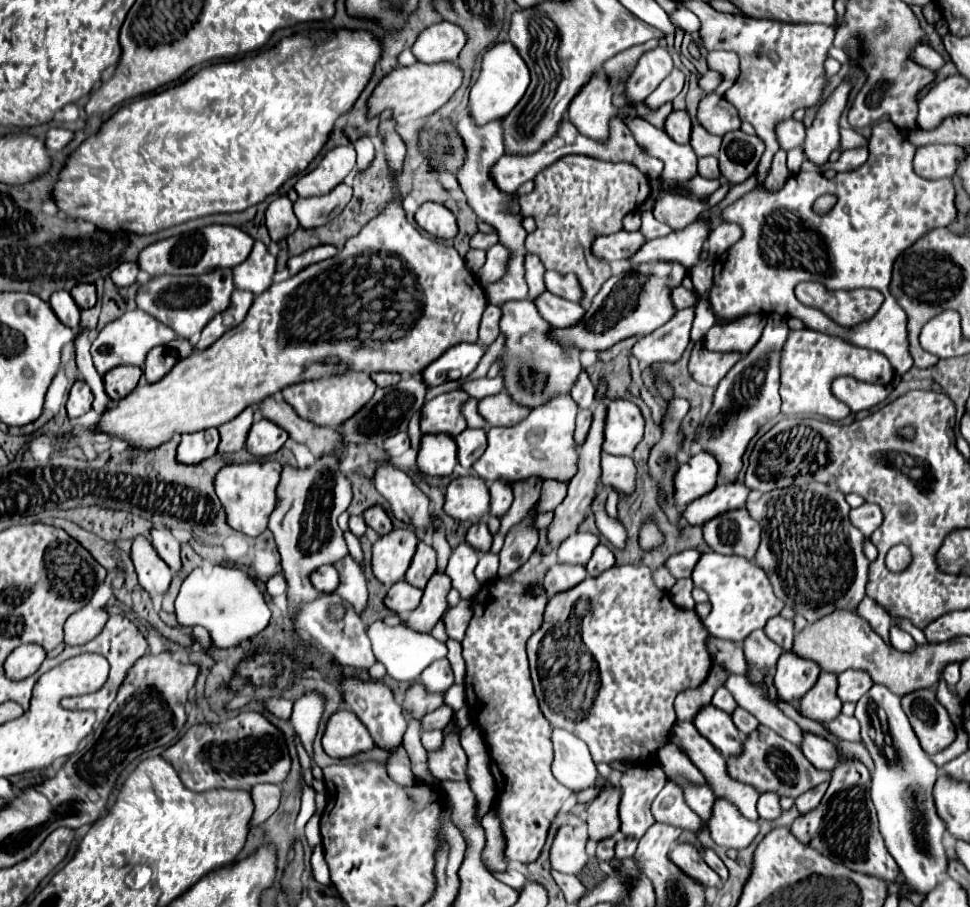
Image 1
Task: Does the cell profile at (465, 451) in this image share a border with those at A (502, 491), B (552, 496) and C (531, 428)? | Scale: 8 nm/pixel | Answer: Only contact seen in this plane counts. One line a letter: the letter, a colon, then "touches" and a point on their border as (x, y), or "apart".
A: apart
B: apart
C: touches (483, 452)

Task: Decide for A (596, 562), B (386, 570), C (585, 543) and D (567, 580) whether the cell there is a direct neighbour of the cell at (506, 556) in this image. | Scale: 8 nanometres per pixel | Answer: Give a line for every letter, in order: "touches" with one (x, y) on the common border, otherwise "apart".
A: apart
B: apart
C: apart
D: apart

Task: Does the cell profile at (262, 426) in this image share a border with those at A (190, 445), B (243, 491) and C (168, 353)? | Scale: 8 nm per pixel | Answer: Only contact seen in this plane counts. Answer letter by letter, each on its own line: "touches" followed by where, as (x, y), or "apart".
A: apart
B: touches (261, 458)
C: apart

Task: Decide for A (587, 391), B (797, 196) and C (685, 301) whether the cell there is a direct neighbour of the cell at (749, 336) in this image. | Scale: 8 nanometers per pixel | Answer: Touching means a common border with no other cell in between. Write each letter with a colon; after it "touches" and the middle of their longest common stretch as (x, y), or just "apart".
A: apart
B: touches (748, 313)
C: apart

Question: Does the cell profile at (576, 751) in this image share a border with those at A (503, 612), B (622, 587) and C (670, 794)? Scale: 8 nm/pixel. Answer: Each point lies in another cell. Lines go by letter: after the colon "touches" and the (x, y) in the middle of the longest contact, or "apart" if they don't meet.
A: touches (551, 765)
B: touches (578, 738)
C: apart

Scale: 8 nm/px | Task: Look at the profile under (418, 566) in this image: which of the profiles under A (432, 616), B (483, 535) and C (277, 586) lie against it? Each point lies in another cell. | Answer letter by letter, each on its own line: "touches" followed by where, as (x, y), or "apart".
A: touches (429, 578)
B: apart
C: apart

